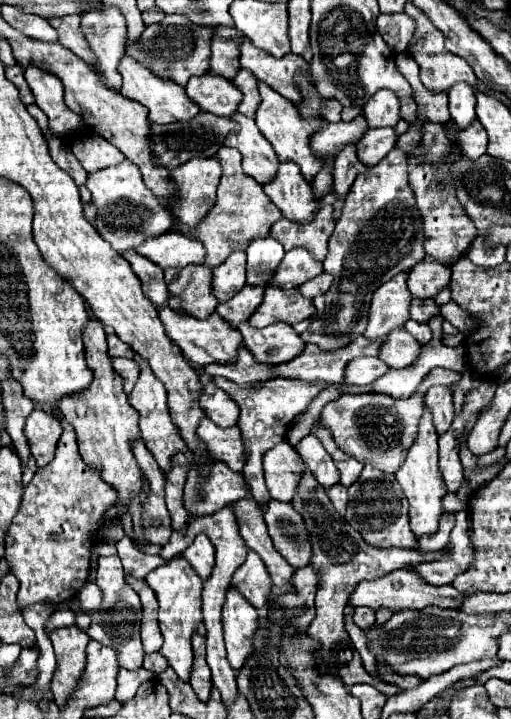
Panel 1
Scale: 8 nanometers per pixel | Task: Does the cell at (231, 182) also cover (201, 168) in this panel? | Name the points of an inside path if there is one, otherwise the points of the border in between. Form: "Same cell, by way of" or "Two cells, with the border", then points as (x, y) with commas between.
Two cells, with the border (176, 223), (186, 224), (191, 228), (197, 227), (213, 209), (217, 199), (217, 188), (222, 176), (222, 166), (217, 157)

